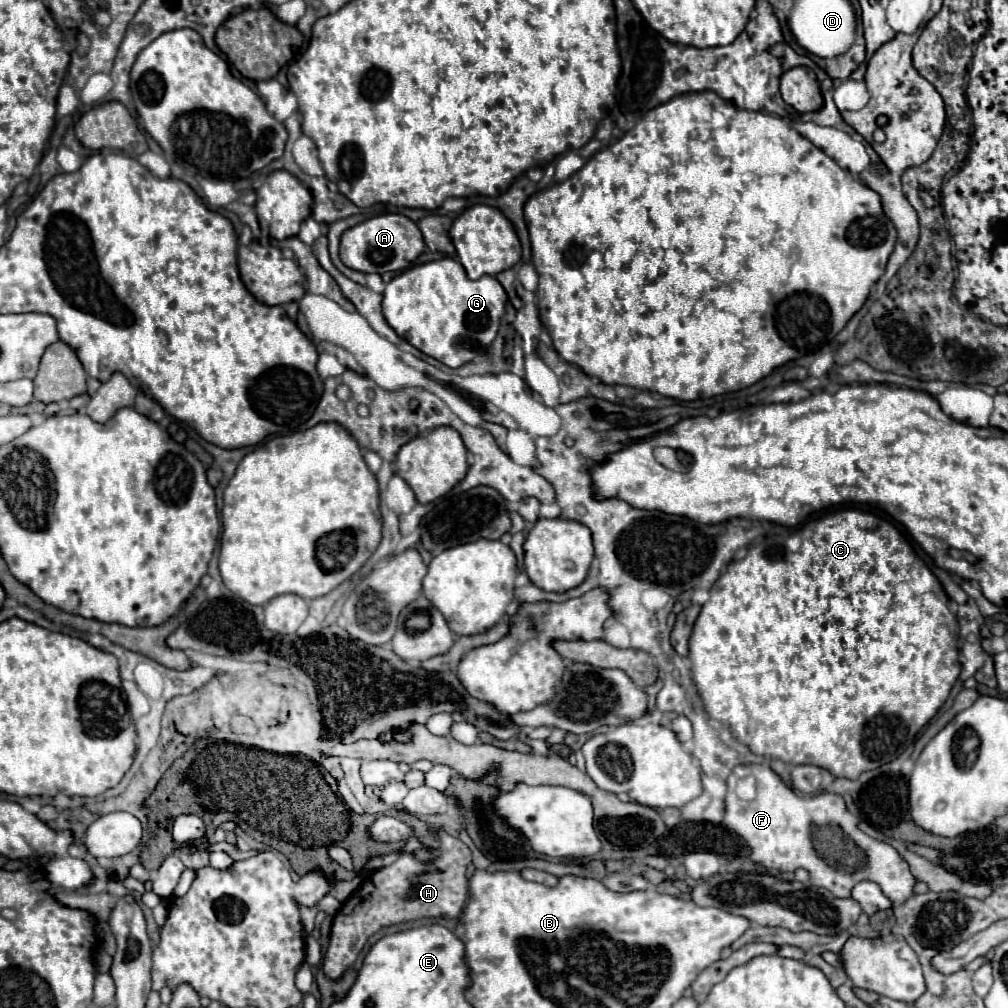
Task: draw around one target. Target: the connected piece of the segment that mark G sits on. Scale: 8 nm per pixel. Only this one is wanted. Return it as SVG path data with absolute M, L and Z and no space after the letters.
M442 258L412 266L394 276L386 284L386 290L382 292L382 314L388 326L392 326L394 332L406 342L410 342L414 348L436 358L448 368L460 368L488 352L492 340L496 338L504 306L506 306L506 292L494 276L482 276L478 280L470 280L466 278L462 264L454 258Z

